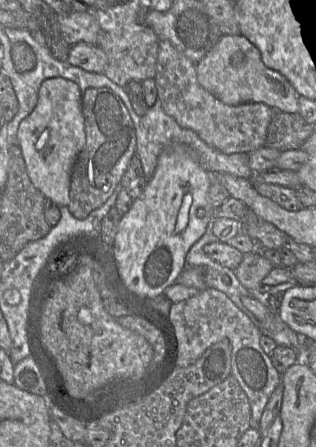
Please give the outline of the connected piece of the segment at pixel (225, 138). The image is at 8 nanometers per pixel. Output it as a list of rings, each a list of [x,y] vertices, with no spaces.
[[[160,40],[154,79],[158,90],[158,99],[165,113],[173,117],[181,127],[194,131],[208,146],[225,154],[248,153],[266,145],[268,126],[277,110],[263,102],[225,104],[199,84],[196,64],[179,52],[168,40]]]

